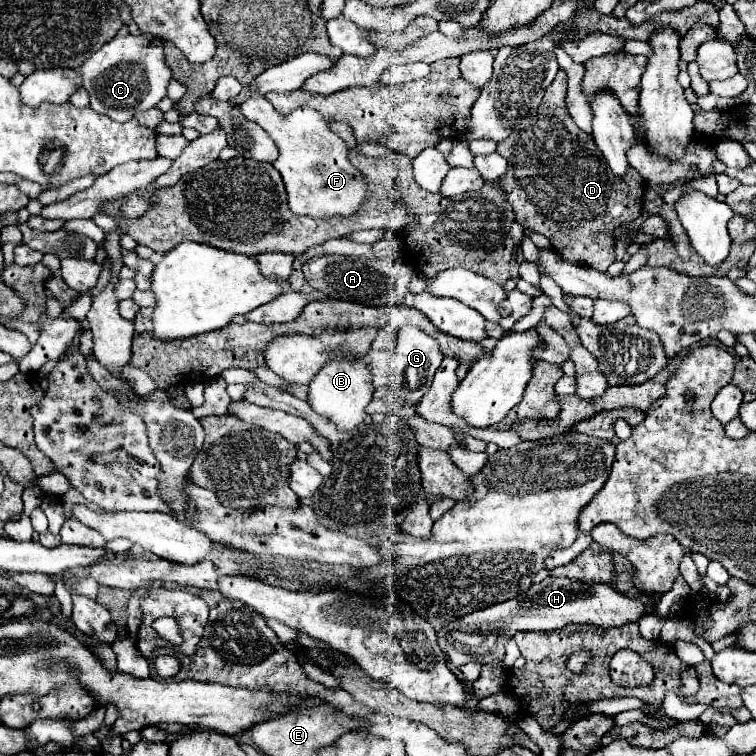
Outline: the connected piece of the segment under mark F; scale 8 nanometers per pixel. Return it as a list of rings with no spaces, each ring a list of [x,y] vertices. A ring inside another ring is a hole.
[[[252,93],[240,111],[248,121],[256,121],[282,151],[282,159],[278,159],[274,167],[284,179],[292,213],[310,217],[354,217],[360,211],[368,195],[368,179],[350,163],[348,145],[328,127],[316,109],[300,107],[290,115],[280,115],[264,95]]]

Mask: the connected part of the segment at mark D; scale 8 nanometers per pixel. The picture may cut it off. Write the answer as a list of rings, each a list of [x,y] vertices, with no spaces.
[[[560,69],[556,79],[546,89],[546,95],[536,113],[530,113],[518,123],[518,131],[498,145],[498,153],[508,159],[508,169],[494,183],[504,189],[508,203],[516,213],[516,221],[550,239],[552,247],[570,263],[608,269],[614,261],[614,229],[622,221],[634,221],[642,211],[644,179],[636,169],[628,169],[624,177],[616,177],[604,161],[594,139],[576,127],[566,107],[566,73]]]

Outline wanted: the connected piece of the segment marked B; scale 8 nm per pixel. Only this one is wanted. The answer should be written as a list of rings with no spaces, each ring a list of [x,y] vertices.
[[[336,357],[334,361],[328,361],[316,373],[316,377],[308,383],[306,401],[314,409],[314,413],[332,421],[336,425],[336,429],[352,431],[370,421],[370,417],[366,413],[366,405],[372,401],[372,391],[374,391],[374,387],[370,383],[370,371],[366,369],[364,363],[360,363],[356,359]]]

